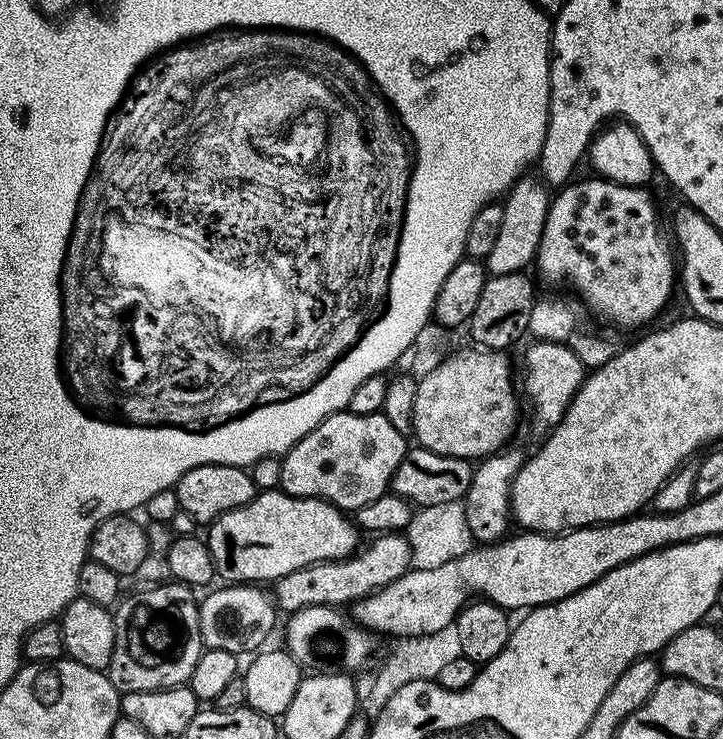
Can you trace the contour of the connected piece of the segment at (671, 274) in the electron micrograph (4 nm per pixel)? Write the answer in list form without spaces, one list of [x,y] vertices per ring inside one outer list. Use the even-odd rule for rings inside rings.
[[[603,178],[591,179],[569,182],[557,191],[560,192],[557,196],[555,193],[551,197],[534,268],[540,271],[542,279],[552,284],[569,280],[573,290],[581,296],[576,295],[583,307],[592,311],[604,324],[636,328],[647,320],[655,321],[673,299],[672,284],[674,288],[678,280],[674,248],[669,233],[660,229],[656,204],[647,187],[615,184],[613,180]]]

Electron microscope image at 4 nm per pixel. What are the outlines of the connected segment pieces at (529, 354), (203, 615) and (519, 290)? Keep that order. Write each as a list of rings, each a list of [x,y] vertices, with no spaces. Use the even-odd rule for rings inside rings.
[[[537,339],[525,350],[524,361],[518,364],[518,368],[524,371],[521,376],[519,373],[518,380],[522,385],[523,399],[524,396],[528,399],[528,416],[532,419],[532,428],[541,434],[547,433],[559,424],[574,394],[583,386],[586,367],[566,343]]]
[[[228,582],[220,587],[224,588],[213,587],[208,590],[213,592],[205,591],[205,596],[201,595],[198,600],[198,626],[202,630],[205,649],[226,650],[235,654],[252,654],[263,649],[276,624],[276,616],[278,617],[275,599],[260,589],[263,587],[253,586],[251,583]]]
[[[527,271],[514,274],[489,275],[482,294],[478,297],[478,306],[466,323],[466,331],[472,335],[471,343],[484,350],[504,352],[511,344],[519,342],[529,335],[530,316],[538,299],[536,288],[528,277]]]

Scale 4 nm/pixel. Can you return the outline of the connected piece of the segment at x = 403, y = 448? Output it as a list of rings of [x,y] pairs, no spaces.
[[[347,410],[335,412],[283,453],[279,491],[298,498],[327,500],[345,513],[355,514],[366,502],[382,498],[391,489],[394,470],[410,447],[404,440],[405,433],[394,430],[383,411],[365,416]]]

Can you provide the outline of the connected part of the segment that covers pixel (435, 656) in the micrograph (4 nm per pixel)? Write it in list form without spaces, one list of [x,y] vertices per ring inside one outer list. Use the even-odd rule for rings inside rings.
[[[453,624],[450,627],[443,627],[437,633],[401,637],[393,644],[394,648],[389,652],[384,664],[380,670],[375,673],[373,691],[368,698],[362,702],[362,710],[367,717],[375,718],[380,715],[382,709],[385,708],[386,702],[394,696],[394,694],[402,688],[414,681],[435,681],[439,671],[447,665],[454,662],[460,656],[462,646],[459,643],[458,628]]]

